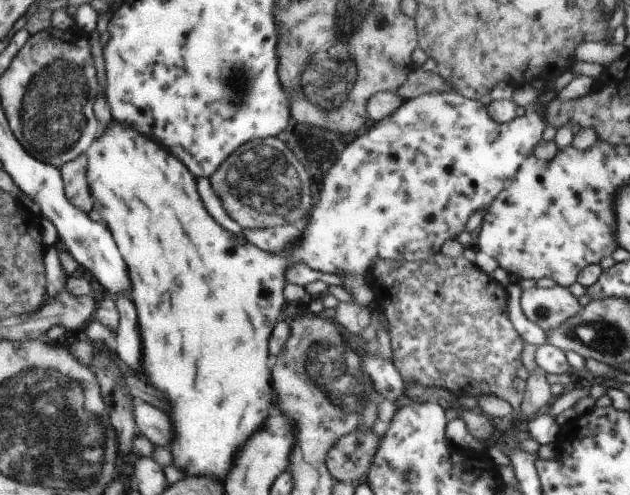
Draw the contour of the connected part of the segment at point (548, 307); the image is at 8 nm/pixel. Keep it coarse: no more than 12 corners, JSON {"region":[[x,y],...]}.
{"region":[[560,285],[520,293],[523,315],[543,331],[581,309]]}

